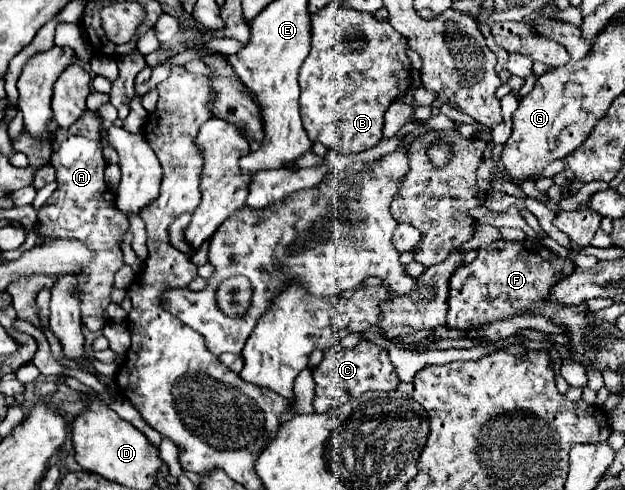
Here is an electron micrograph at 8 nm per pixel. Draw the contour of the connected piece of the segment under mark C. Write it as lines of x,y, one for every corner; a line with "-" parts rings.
359,342
355,348
345,350
341,346
333,346
325,352
323,362
315,368
315,398
313,408
319,414
329,412
335,406
345,404
365,392
391,392
397,388
399,378
395,366
389,360
387,348
373,342

